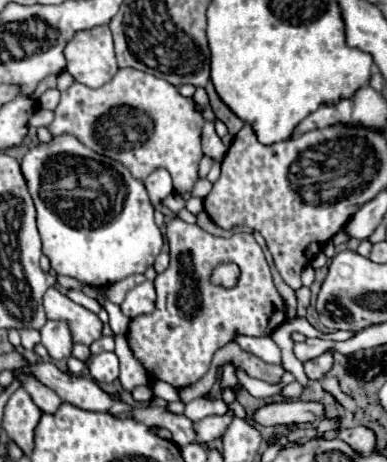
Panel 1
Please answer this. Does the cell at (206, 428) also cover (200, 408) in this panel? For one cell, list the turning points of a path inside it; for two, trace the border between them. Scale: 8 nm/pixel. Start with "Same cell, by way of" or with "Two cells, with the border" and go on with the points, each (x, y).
Two cells, with the border (194, 422), (200, 421), (201, 419), (204, 419), (208, 416), (228, 415), (229, 409)

